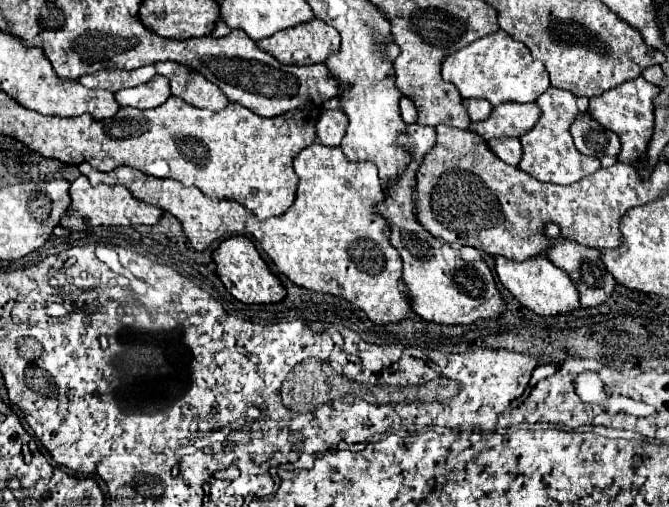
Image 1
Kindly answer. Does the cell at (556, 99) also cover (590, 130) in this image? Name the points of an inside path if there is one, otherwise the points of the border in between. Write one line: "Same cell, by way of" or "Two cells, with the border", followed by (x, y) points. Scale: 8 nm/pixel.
Two cells, with the border (583, 108), (577, 121), (571, 126), (571, 134), (579, 152), (600, 159)

